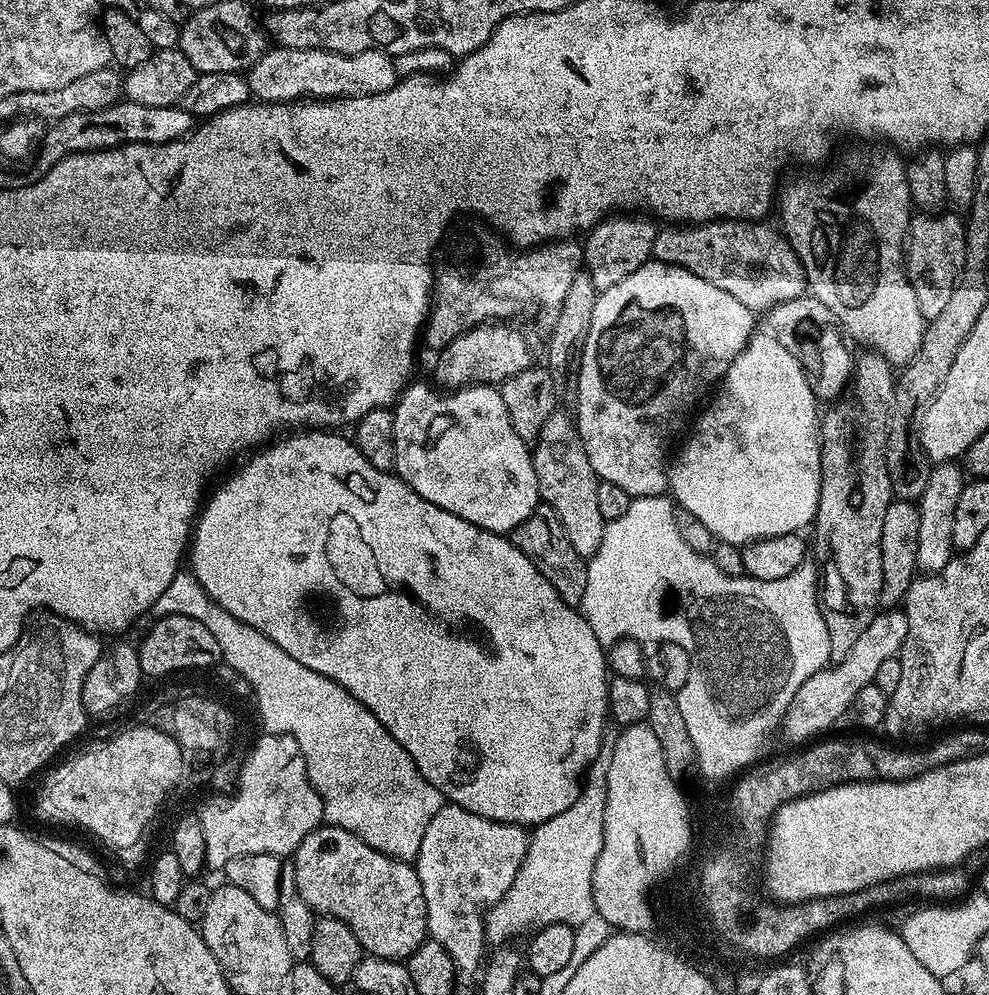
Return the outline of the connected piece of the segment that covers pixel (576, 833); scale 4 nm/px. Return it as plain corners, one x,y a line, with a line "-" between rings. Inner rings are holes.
605,731
600,753
592,760
582,780
582,787
574,806
554,814
546,822
535,825
528,841
528,853
506,894
498,903
487,909
484,934
492,946
504,946
515,936
531,933
548,924
586,922
596,911
592,897
592,875
596,859
604,845
604,819
606,818
606,774
610,774
612,748
617,733

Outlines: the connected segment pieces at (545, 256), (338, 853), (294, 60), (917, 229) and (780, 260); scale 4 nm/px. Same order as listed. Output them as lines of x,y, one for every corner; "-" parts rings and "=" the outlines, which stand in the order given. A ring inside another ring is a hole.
475,223
462,229
456,240
447,241
448,249
447,244
443,249
444,261
441,264
439,261
434,272
432,307
428,309
428,323
422,333
423,343
428,343
433,350
444,348
477,324
487,324
489,320
512,320
517,313
528,318
546,316
548,320
554,320
561,311
570,285
584,266
583,245
579,241
569,238
549,241
530,249
518,249
493,231
487,223
=
335,826
315,828
304,839
302,846
298,846
294,853
295,860
295,891
299,892
313,912
346,921
367,955
404,962
414,954
414,950
418,950
418,946
422,946
429,939
426,898
422,882
411,863
390,858
362,842
362,838
=
269,47
262,58
254,67
246,73
249,93
257,101
266,104
290,104
309,100
343,100
345,96
369,96
370,94
382,94
393,88
398,75
395,72
393,57
387,52
378,50
366,50
362,54
347,56
330,50
318,50
317,48
281,48
=
941,211
939,214
913,215
908,226
908,238
904,253
904,269
908,271
910,286
918,297
918,310
922,310
925,321
938,318
946,307
950,294
954,294
956,279
962,270
964,257
964,220
956,217
955,211
=
735,218
691,226
664,226
652,241
651,255
667,264
682,266
698,274
698,278
706,278
706,282
726,290
726,294
734,294
753,314
766,314
774,306
809,291
808,275
799,254
777,229
776,232
764,222

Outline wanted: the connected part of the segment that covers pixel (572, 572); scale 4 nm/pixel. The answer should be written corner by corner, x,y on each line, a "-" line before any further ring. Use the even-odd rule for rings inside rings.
539,503
535,510
526,518
526,522
518,525
510,534
510,539
534,566
549,580
558,590
558,594
573,606
583,605
586,594
586,580
588,578
588,566
585,557
570,546
570,538
566,538
566,530
562,530
562,522
558,514
546,503

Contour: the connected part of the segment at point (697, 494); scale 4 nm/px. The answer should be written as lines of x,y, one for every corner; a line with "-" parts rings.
756,334
741,350
738,358
734,358
734,362
728,367
728,373
724,375
715,396
716,401
704,413
702,413
703,411
699,413
699,416
701,415
700,421
697,422
696,429
689,434
684,449
677,456
675,453
674,459
671,461
668,473
671,499
683,511
694,514
694,518
698,518
698,522
702,522
702,526
706,526
706,530
710,530
717,541
737,546
747,546
755,540
765,540
771,536
785,536
791,532
800,532
807,524
809,527
815,521
820,501
820,434
818,431
818,412
816,416
818,401
812,392
812,387
808,384
804,367
796,361
794,354
790,354
790,350
786,350
786,346
778,343
775,336

